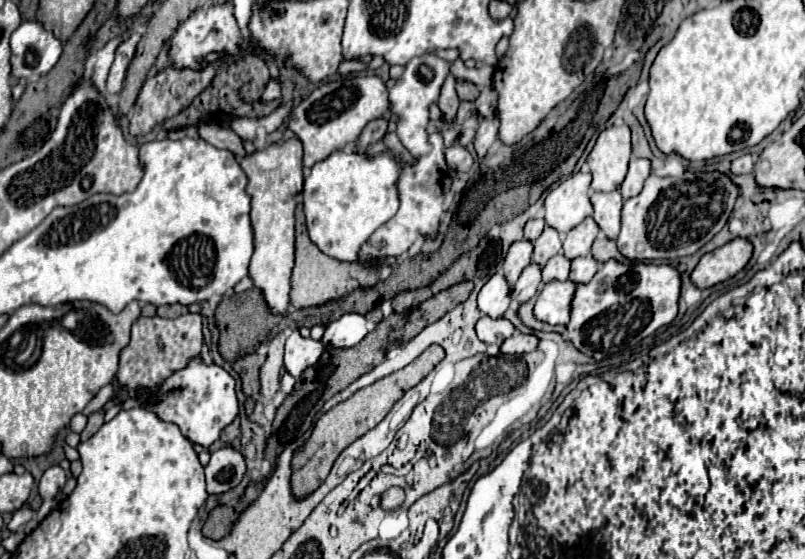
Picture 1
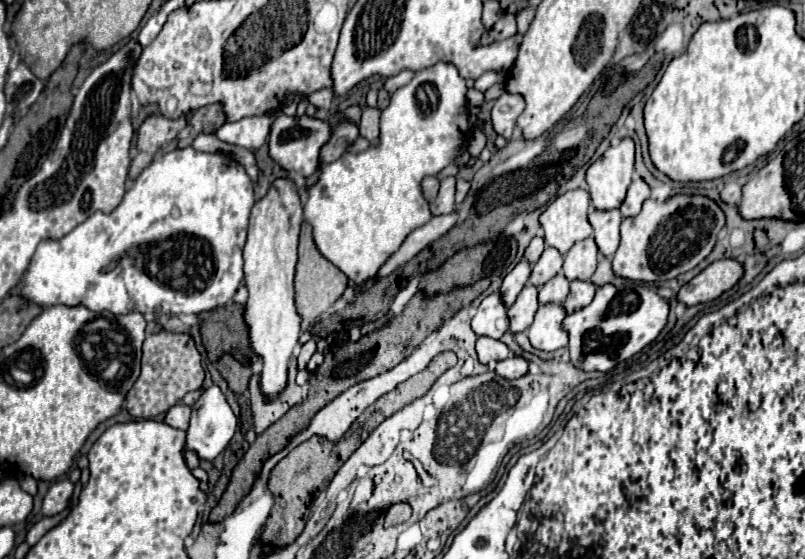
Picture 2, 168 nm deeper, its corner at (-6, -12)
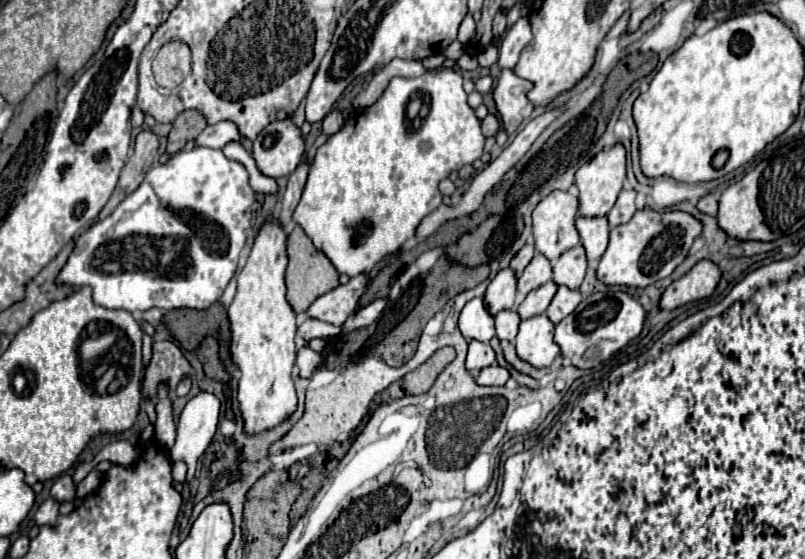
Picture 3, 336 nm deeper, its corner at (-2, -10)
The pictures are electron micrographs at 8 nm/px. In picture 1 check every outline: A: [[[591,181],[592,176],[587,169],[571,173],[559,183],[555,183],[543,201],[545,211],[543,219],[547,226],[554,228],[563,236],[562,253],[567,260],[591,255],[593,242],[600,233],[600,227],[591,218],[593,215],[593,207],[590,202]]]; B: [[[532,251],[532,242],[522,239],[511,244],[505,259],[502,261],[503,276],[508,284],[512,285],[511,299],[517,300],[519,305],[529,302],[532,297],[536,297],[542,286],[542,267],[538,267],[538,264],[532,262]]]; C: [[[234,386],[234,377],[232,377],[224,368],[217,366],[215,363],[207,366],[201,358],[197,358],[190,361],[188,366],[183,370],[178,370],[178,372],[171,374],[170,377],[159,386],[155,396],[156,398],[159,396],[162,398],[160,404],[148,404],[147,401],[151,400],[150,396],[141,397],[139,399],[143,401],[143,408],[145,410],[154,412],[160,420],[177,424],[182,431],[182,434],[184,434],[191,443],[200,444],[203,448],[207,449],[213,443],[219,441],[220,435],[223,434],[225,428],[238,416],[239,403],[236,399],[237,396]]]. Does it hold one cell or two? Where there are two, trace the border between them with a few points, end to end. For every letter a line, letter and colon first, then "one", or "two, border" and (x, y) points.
A: two, border (590, 217), (585, 217), (564, 236)
B: two, border (532, 262), (519, 274), (513, 285)
C: one

